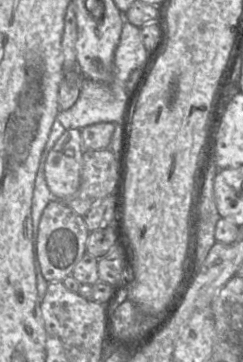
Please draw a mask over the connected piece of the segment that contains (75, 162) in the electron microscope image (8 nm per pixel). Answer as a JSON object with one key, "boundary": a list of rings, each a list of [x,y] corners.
{"boundary":[[[81,129],[65,130],[50,150],[45,163],[45,179],[56,199],[65,200],[78,191],[83,153]]]}

